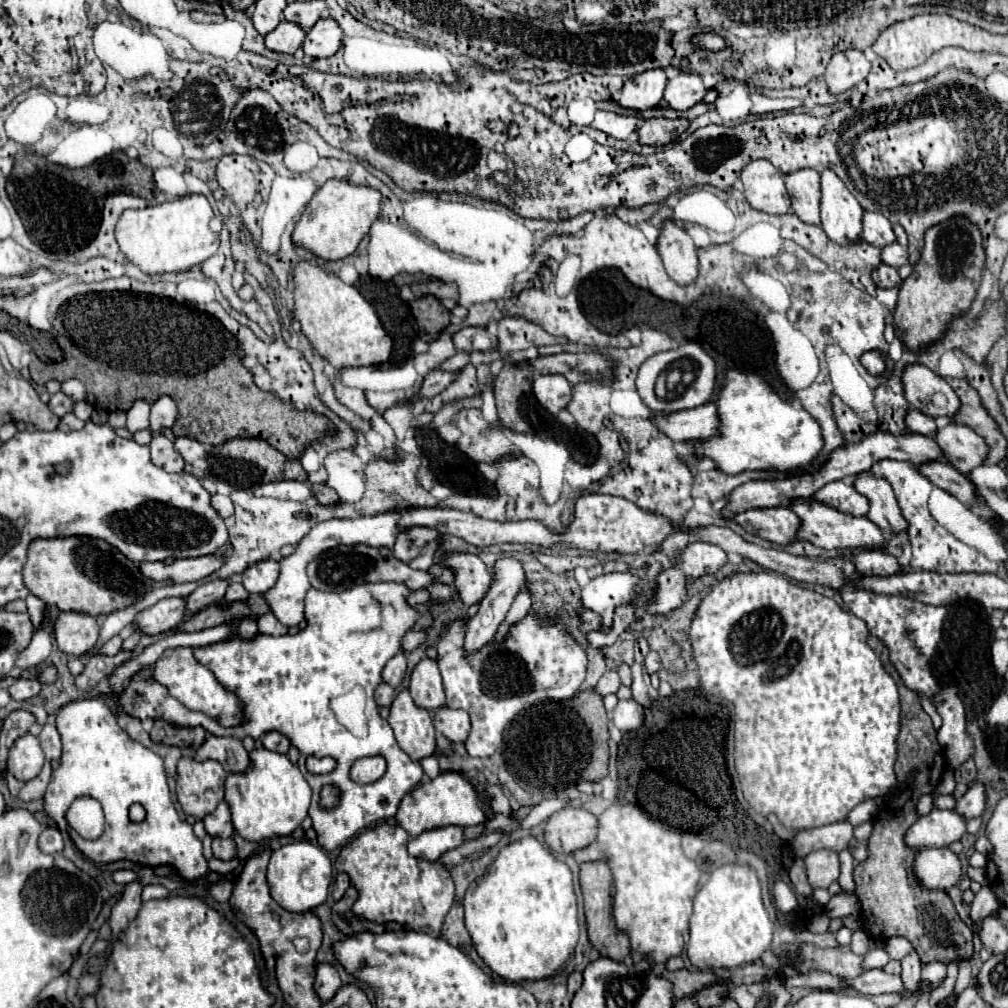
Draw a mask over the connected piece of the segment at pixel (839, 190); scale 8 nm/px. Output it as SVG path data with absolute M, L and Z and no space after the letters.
M833 170L821 172L821 228L837 242L859 240L863 208Z

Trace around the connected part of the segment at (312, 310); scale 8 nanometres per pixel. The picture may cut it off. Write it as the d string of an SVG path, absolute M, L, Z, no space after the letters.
M305 260L295 268L293 286L293 316L301 324L303 336L335 368L371 366L389 360L393 342L381 326L375 308L359 294L357 288L347 286L339 276Z

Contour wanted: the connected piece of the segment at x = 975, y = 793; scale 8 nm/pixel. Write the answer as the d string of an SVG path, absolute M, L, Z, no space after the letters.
M977 782L977 784L973 784L973 786L967 790L967 794L961 798L961 802L957 802L955 810L957 810L961 816L965 816L967 820L971 820L971 818L977 818L977 816L983 814L985 802L987 802L985 786Z

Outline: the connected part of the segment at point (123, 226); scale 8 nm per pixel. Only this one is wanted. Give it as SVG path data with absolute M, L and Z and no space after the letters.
M189 194L171 202L125 210L117 222L115 238L125 258L137 264L145 274L181 272L199 266L217 252L219 234L209 228L211 218L213 208L209 200L203 194Z

